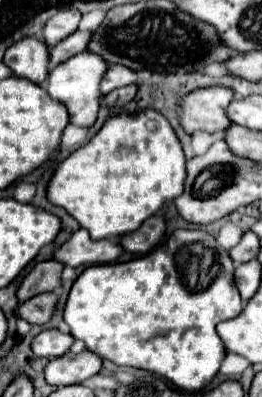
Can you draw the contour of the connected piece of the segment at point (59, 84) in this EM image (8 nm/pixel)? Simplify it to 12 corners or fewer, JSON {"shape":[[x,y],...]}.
{"shape":[[81,52],[55,66],[47,94],[93,126],[107,62]]}

